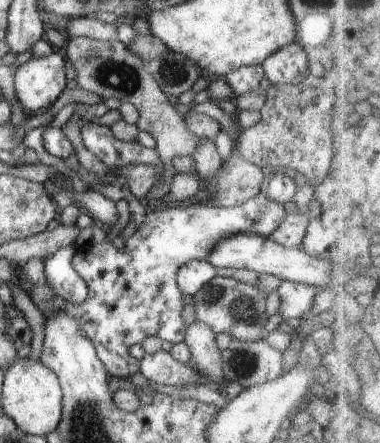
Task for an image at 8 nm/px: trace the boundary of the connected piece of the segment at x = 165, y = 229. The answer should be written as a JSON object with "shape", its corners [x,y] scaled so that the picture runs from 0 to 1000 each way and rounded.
{"shape":[[[687,431],[666,449],[611,470],[571,470],[553,463],[447,460],[426,472],[387,476],[379,503],[358,517],[358,524],[337,544],[326,544],[329,558],[316,562],[289,546],[234,546],[216,560],[205,560],[192,589],[192,607],[221,630],[234,666],[226,679],[211,686],[189,686],[150,670],[126,646],[113,605],[116,587],[89,585],[74,589],[58,605],[61,621],[71,628],[79,668],[116,713],[142,718],[155,704],[192,716],[208,736],[208,747],[247,779],[255,806],[274,824],[289,849],[316,851],[342,860],[347,842],[363,840],[366,815],[339,801],[339,783],[368,777],[384,761],[416,761],[421,767],[461,777],[487,772],[489,729],[479,720],[479,702],[487,693],[479,661],[466,650],[466,612],[476,600],[503,587],[542,587],[576,551],[605,535],[637,528],[671,528],[674,533],[708,533],[737,510],[747,490],[758,483],[750,467],[724,458]]]}

